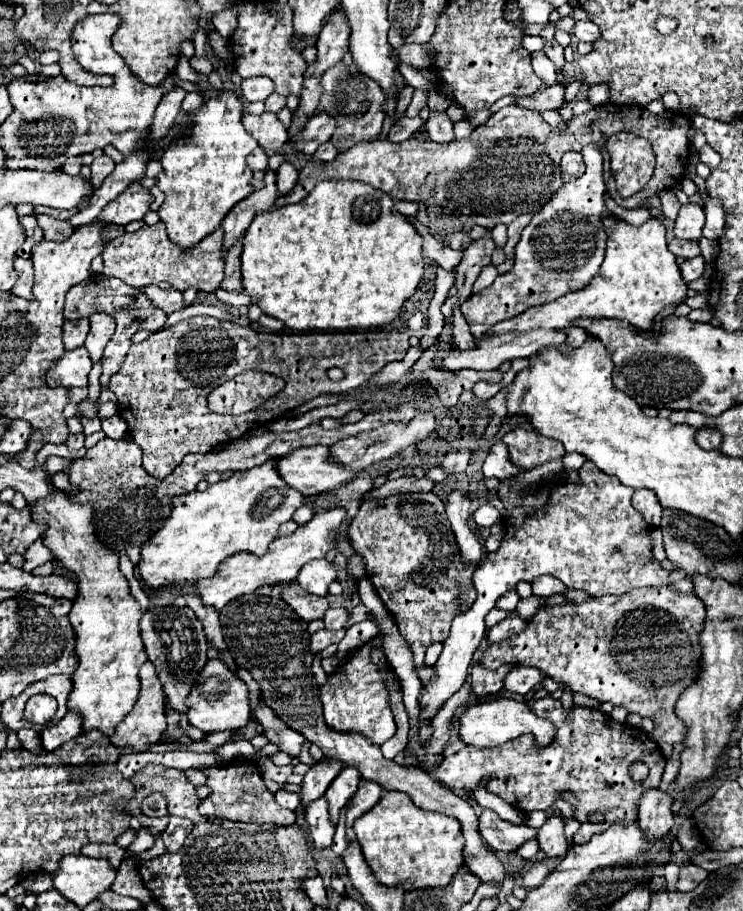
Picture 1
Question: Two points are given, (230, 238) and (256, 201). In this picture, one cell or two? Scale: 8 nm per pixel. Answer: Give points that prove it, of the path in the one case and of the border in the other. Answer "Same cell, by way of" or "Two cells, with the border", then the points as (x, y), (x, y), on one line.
Same cell, by way of (233, 233)

